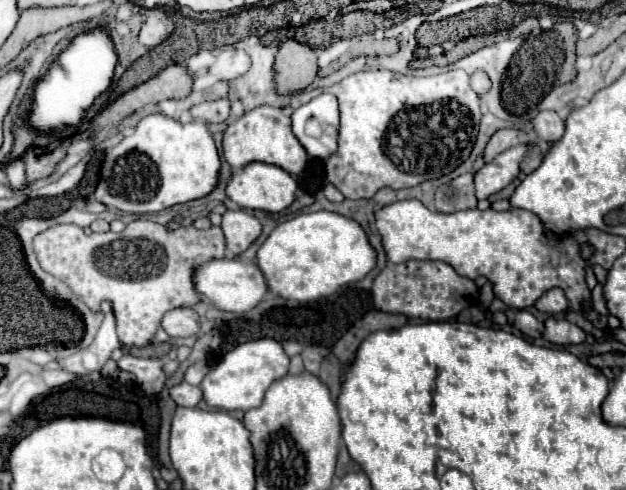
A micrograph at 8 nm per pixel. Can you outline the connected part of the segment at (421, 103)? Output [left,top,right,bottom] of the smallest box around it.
[322,69,480,199]

